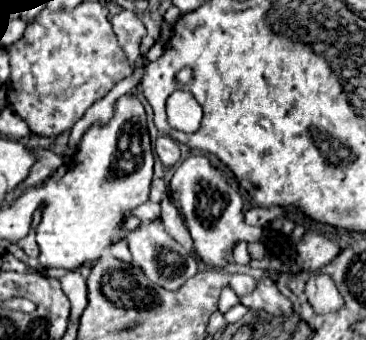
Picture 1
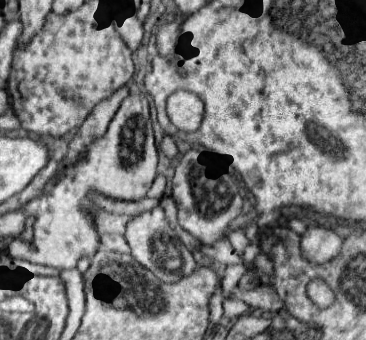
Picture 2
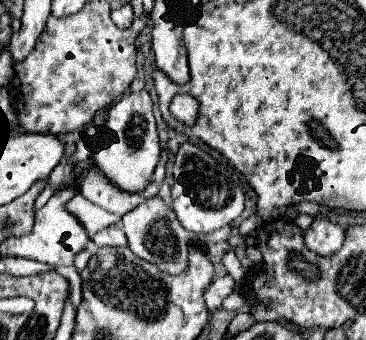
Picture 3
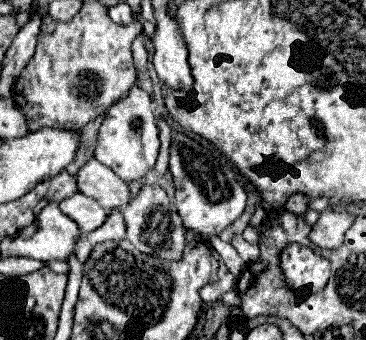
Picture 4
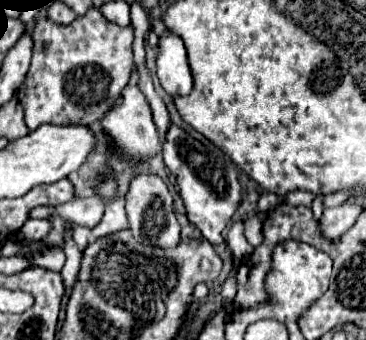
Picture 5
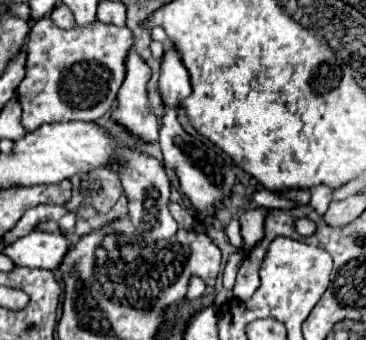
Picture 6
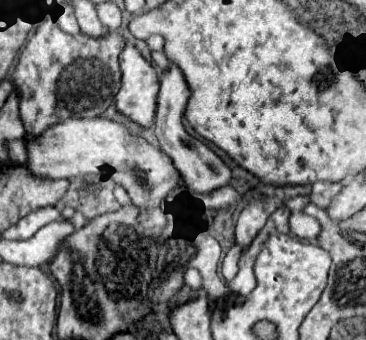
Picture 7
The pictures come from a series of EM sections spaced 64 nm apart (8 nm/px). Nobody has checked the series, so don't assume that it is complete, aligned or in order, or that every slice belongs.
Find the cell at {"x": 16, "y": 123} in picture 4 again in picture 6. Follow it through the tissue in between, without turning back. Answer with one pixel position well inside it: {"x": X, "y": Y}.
{"x": 9, "y": 125}

